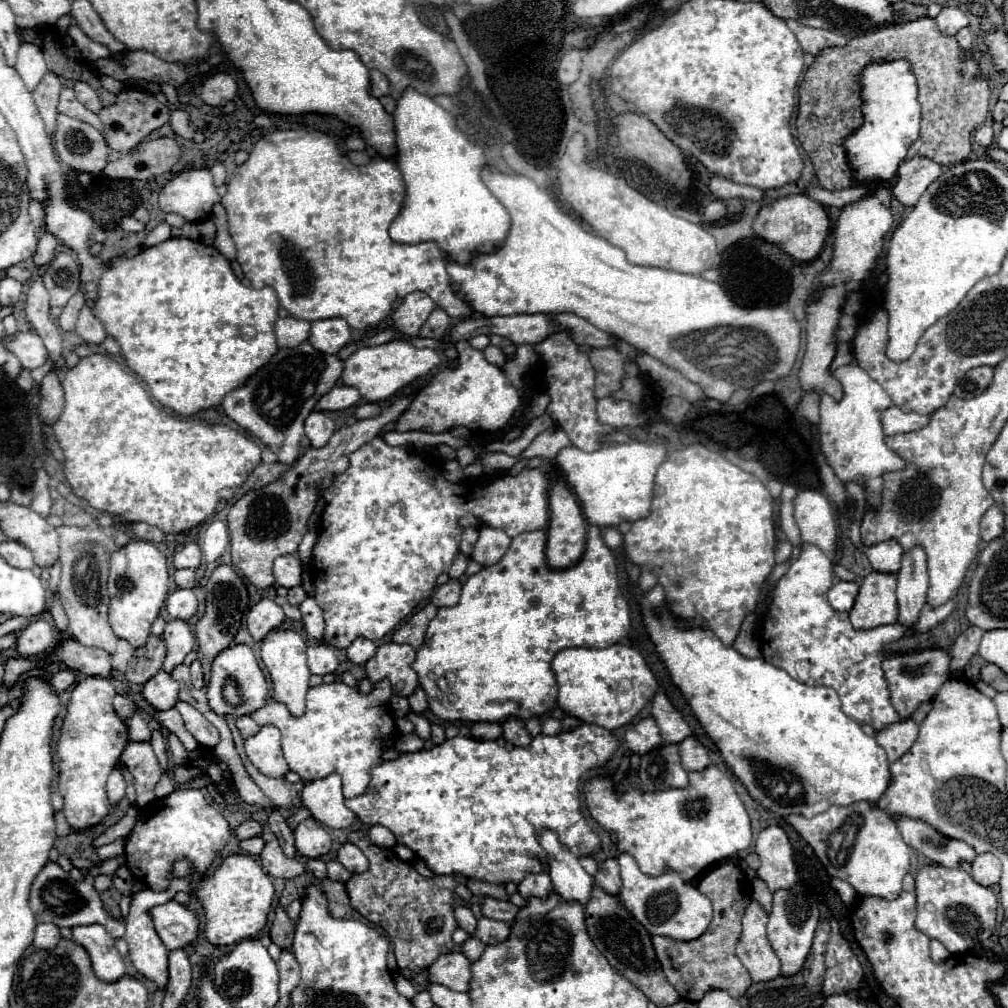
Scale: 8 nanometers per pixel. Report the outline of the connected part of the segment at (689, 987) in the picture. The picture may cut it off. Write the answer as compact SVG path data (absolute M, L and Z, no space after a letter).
M725 862L713 868L701 882L699 890L707 894L713 902L713 920L703 936L691 942L677 942L665 936L653 938L653 948L663 966L667 980L675 986L679 996L689 1002L699 1002L709 988L719 988L729 992L733 998L743 996L743 992L751 986L751 976L743 962L735 954L735 946L741 936L741 918L747 900L751 898L749 880L743 870L731 862Z

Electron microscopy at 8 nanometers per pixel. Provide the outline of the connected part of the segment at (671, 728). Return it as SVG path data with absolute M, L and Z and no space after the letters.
M657 694L651 702L651 714L661 728L661 736L665 744L679 744L681 740L691 736L689 724L683 720L679 710L673 708L665 694Z

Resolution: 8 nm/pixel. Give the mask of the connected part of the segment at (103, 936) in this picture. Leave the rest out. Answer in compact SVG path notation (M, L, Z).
M101 924L75 926L73 940L87 948L95 974L101 980L119 980L125 974L125 962L115 948L115 940Z

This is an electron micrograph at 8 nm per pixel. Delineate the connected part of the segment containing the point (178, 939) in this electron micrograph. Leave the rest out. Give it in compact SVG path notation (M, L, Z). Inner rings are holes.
M171 900L151 910L155 930L169 950L179 950L197 940L199 918L187 906Z

